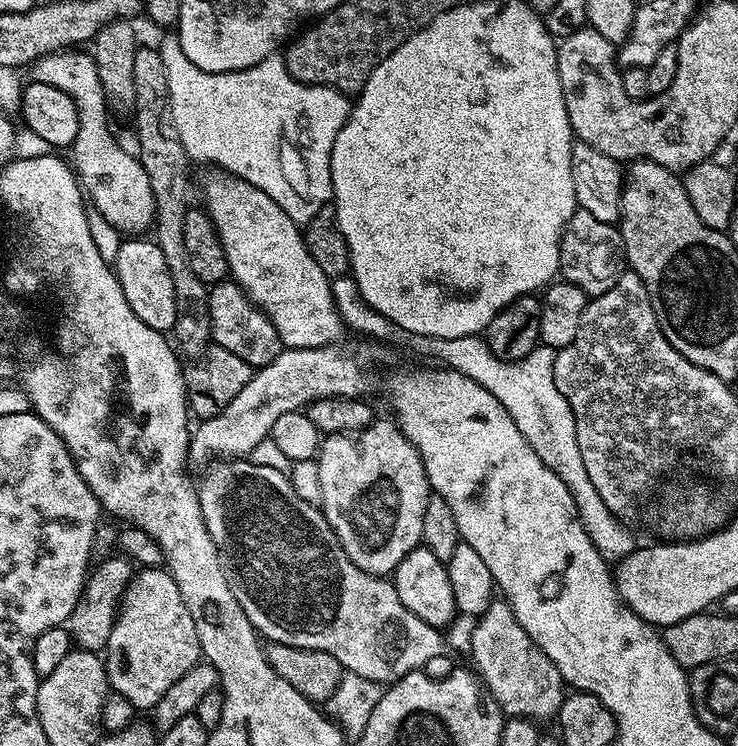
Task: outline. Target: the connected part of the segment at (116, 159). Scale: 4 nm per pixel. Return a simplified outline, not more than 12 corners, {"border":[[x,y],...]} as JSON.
{"border":[[84,50],[31,65],[80,115],[71,163],[107,222],[142,234],[156,221],[152,179],[108,125],[110,101]]}

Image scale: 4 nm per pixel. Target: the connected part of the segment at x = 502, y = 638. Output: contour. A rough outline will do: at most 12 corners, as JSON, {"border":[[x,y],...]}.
{"border":[[503,598],[473,624],[475,675],[505,717],[555,717],[554,662]]}

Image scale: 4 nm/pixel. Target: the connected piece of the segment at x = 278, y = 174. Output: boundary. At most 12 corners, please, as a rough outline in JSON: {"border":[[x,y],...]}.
{"border":[[273,54],[168,69],[189,161],[304,226],[333,199],[350,100]]}

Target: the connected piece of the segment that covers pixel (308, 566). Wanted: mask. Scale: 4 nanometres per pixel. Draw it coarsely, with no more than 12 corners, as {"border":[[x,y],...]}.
{"border":[[288,472],[200,505],[253,628],[391,686],[444,648]]}

